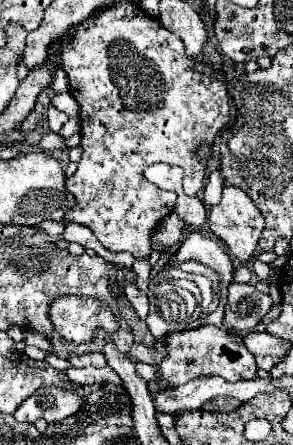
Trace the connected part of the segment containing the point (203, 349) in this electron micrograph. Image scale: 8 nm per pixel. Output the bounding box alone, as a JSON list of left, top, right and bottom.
[160,326,256,386]

